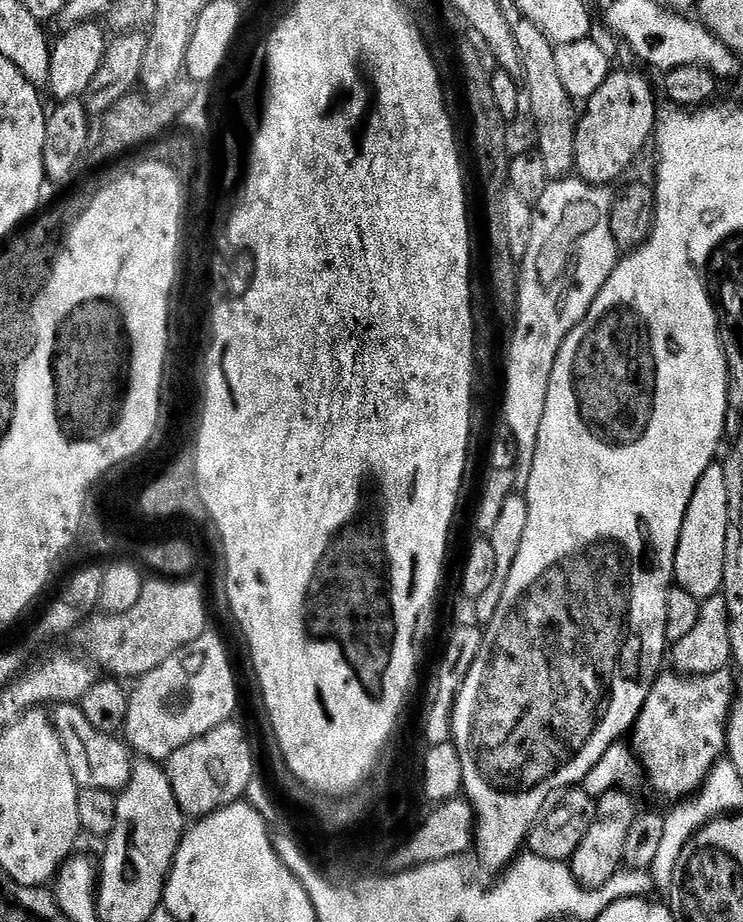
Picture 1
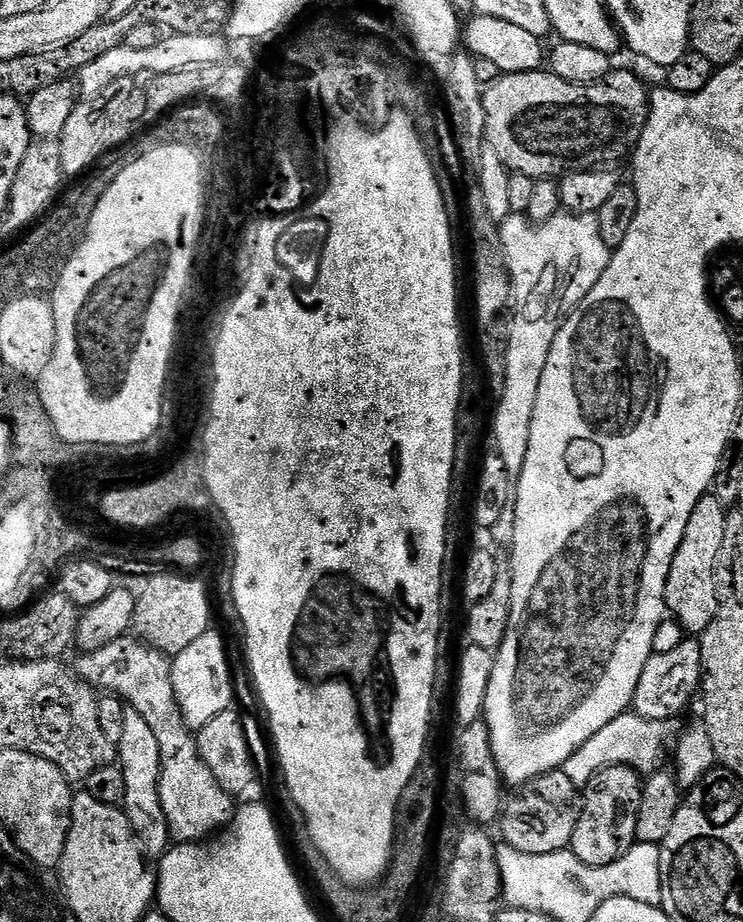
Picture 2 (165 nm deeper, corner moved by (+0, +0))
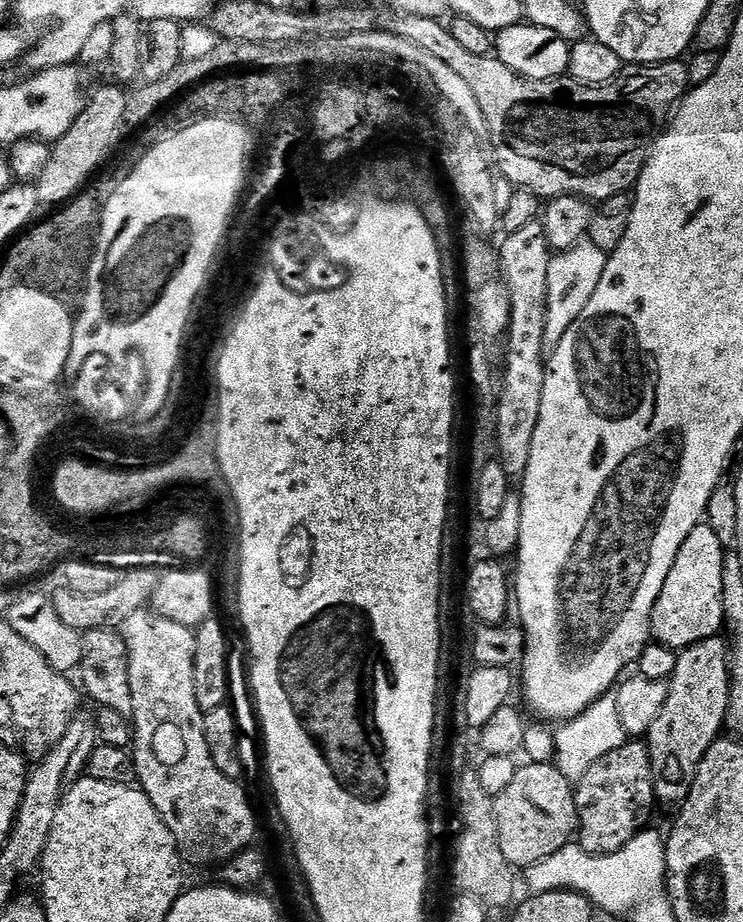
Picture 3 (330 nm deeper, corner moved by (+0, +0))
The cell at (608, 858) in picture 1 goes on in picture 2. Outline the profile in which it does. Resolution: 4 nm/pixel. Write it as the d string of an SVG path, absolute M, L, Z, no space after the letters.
M612 765L594 774L582 788L582 807L570 850L586 866L610 866L637 843L638 810L644 784L639 772L626 765Z

